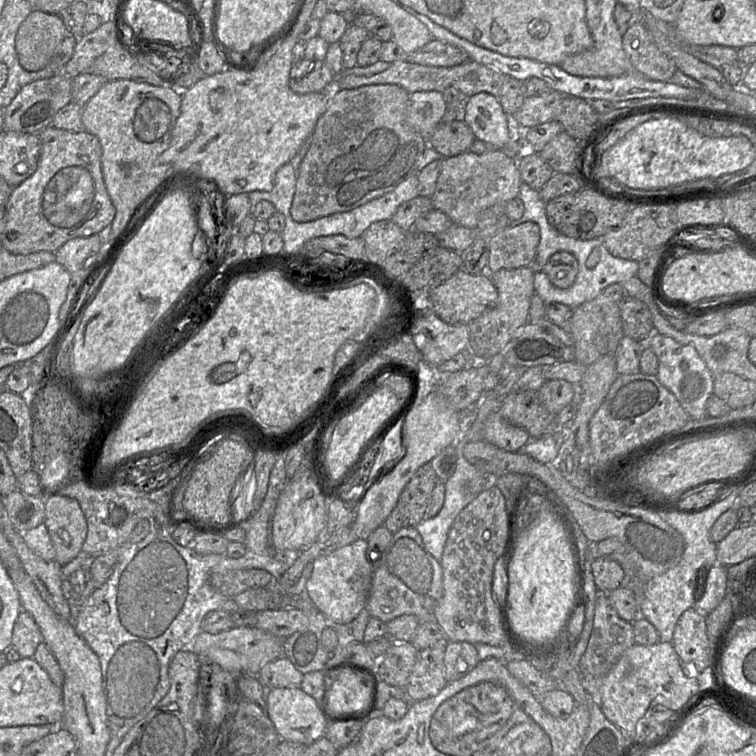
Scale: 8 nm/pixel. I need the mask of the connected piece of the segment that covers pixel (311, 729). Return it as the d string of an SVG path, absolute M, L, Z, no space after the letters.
M274 688L266 692L267 713L283 741L310 745L324 737L328 725L335 724L328 715L324 701L319 703L301 688Z

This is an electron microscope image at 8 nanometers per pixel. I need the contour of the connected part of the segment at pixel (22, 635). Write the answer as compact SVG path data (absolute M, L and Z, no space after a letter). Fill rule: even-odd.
M22 610L14 625L12 634L12 647L19 652L21 658L33 658L38 645L42 642L43 637L38 625L28 612Z

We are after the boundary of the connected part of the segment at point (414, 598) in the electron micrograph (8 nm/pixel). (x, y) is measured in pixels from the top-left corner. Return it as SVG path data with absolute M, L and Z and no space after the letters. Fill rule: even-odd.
M403 527L392 535L391 542L373 572L366 604L370 617L384 623L401 615L415 615L421 622L436 622L434 612L443 596L441 564L428 552L415 527Z

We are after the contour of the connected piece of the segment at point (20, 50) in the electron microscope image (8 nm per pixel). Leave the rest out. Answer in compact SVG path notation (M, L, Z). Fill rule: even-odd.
M34 9L21 23L15 41L20 65L29 72L46 67L68 35L62 18Z

